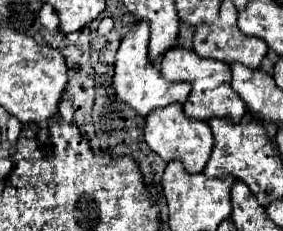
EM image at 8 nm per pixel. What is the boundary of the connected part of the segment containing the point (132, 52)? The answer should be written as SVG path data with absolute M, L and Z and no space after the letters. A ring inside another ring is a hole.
M138 21L130 27L126 37L120 43L116 53L116 73L114 73L114 89L120 101L128 103L138 115L146 117L156 107L166 107L170 103L184 103L190 95L190 85L184 81L166 81L162 73L148 59L148 23Z

